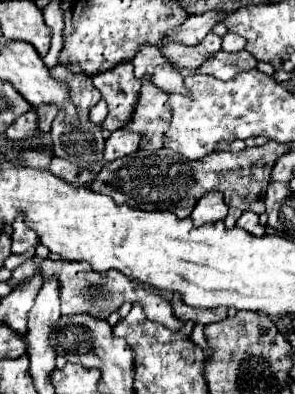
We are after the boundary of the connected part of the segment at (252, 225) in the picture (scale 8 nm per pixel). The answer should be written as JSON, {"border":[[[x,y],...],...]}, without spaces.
{"border":[[[244,212],[244,214],[240,216],[240,220],[236,222],[236,226],[244,228],[244,230],[250,232],[252,236],[264,236],[264,234],[266,234],[264,226],[258,222],[258,214],[254,214],[254,212]]]}

